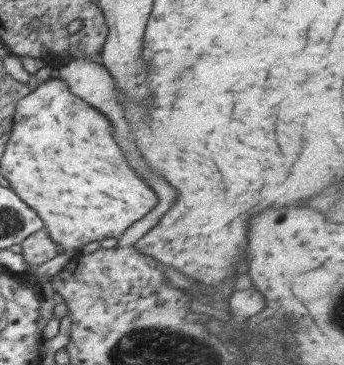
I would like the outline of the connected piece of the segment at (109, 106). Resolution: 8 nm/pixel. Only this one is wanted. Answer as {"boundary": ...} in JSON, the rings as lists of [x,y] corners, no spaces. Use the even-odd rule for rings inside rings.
{"boundary":[[[67,58],[65,62],[56,68],[56,77],[68,83],[70,90],[77,96],[81,97],[87,104],[91,105],[93,108],[96,108],[98,111],[103,111],[107,117],[113,123],[113,127],[115,127],[115,137],[117,137],[117,141],[121,143],[121,147],[123,147],[123,151],[125,151],[125,155],[127,155],[127,159],[131,159],[129,161],[129,165],[135,169],[135,171],[139,171],[139,175],[155,189],[155,193],[159,195],[159,203],[157,203],[157,207],[149,213],[149,215],[145,215],[139,219],[138,222],[133,223],[129,229],[126,229],[118,238],[118,246],[133,246],[136,241],[139,241],[141,237],[143,237],[149,230],[153,229],[155,225],[157,225],[157,221],[171,209],[171,205],[175,203],[175,199],[177,199],[177,191],[163,179],[163,177],[159,177],[159,175],[155,175],[149,167],[147,167],[147,163],[145,161],[141,161],[143,157],[141,157],[141,152],[135,146],[135,138],[131,136],[131,132],[129,131],[129,122],[125,120],[125,116],[123,115],[123,111],[125,108],[122,106],[118,97],[115,97],[115,90],[113,89],[113,77],[110,75],[109,71],[102,65],[97,64],[93,61],[93,58],[88,58],[85,60],[73,60]]]}

